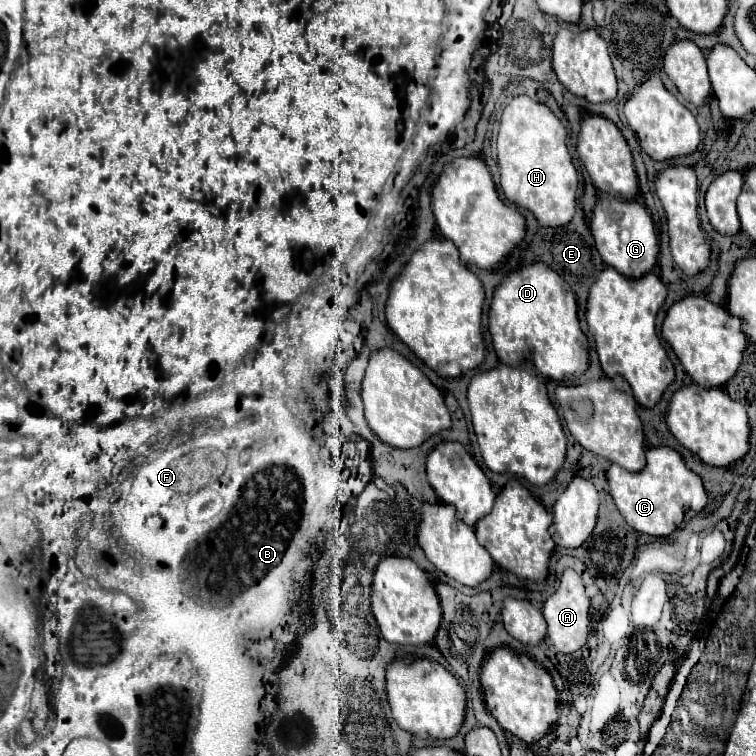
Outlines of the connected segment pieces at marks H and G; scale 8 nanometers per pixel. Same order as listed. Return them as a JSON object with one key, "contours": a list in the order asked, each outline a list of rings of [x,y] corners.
{"contours":[[[[529,95],[515,97],[501,115],[499,135],[497,135],[497,163],[501,173],[503,195],[511,205],[531,211],[537,223],[543,227],[563,227],[573,219],[573,213],[575,213],[577,171],[573,167],[565,139],[567,139],[567,133],[563,123],[551,113],[551,109],[545,103],[535,101]]],[[[597,193],[597,203],[591,217],[591,233],[603,261],[615,267],[619,273],[627,277],[641,277],[645,271],[653,271],[657,263],[659,243],[653,219],[641,203],[633,199],[613,197],[607,193]]]]}

